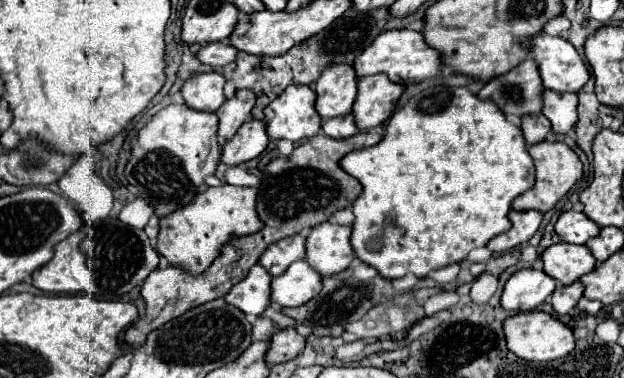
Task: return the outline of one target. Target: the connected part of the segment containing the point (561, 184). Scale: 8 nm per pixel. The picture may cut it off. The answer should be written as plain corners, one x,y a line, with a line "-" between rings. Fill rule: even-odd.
560,141
536,143
530,147
530,155
532,155
534,165
536,165
536,183
532,189
528,189
520,197
516,197
516,201
512,201
512,207
518,211
534,209
534,211
546,213
582,179
582,173
584,173
582,163
580,163
578,155
566,143
560,143

